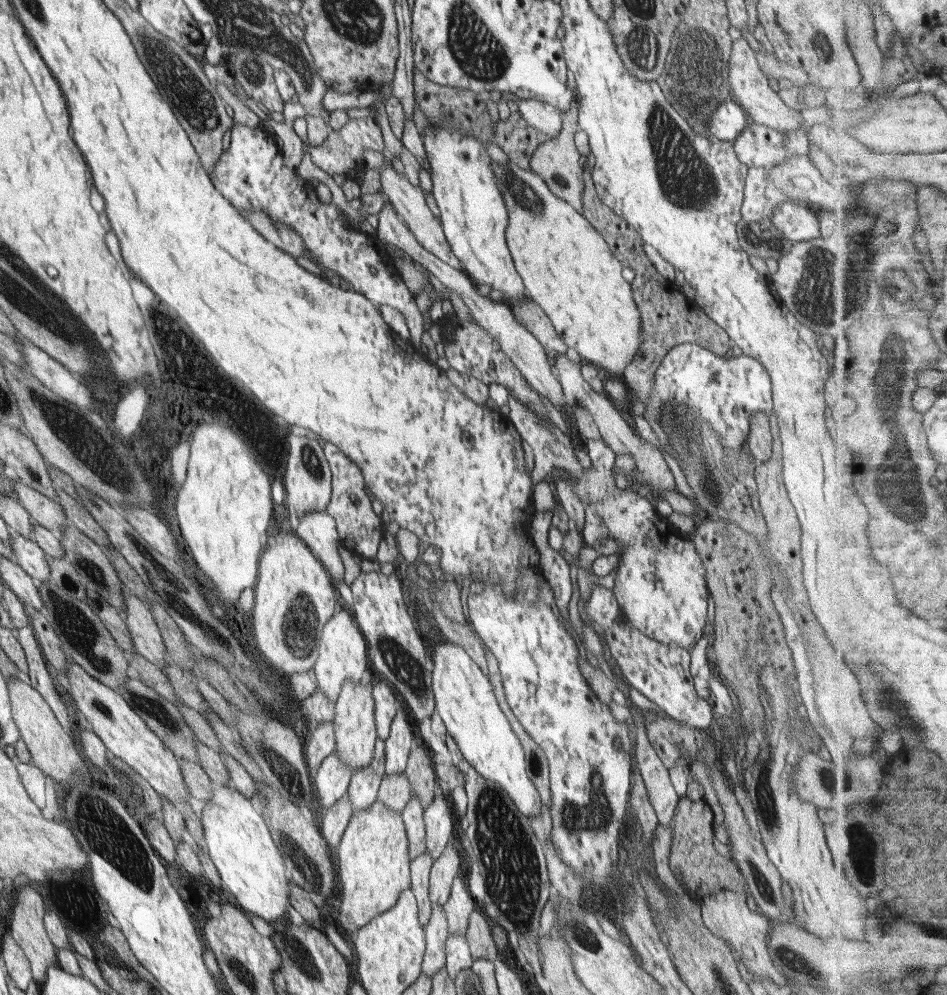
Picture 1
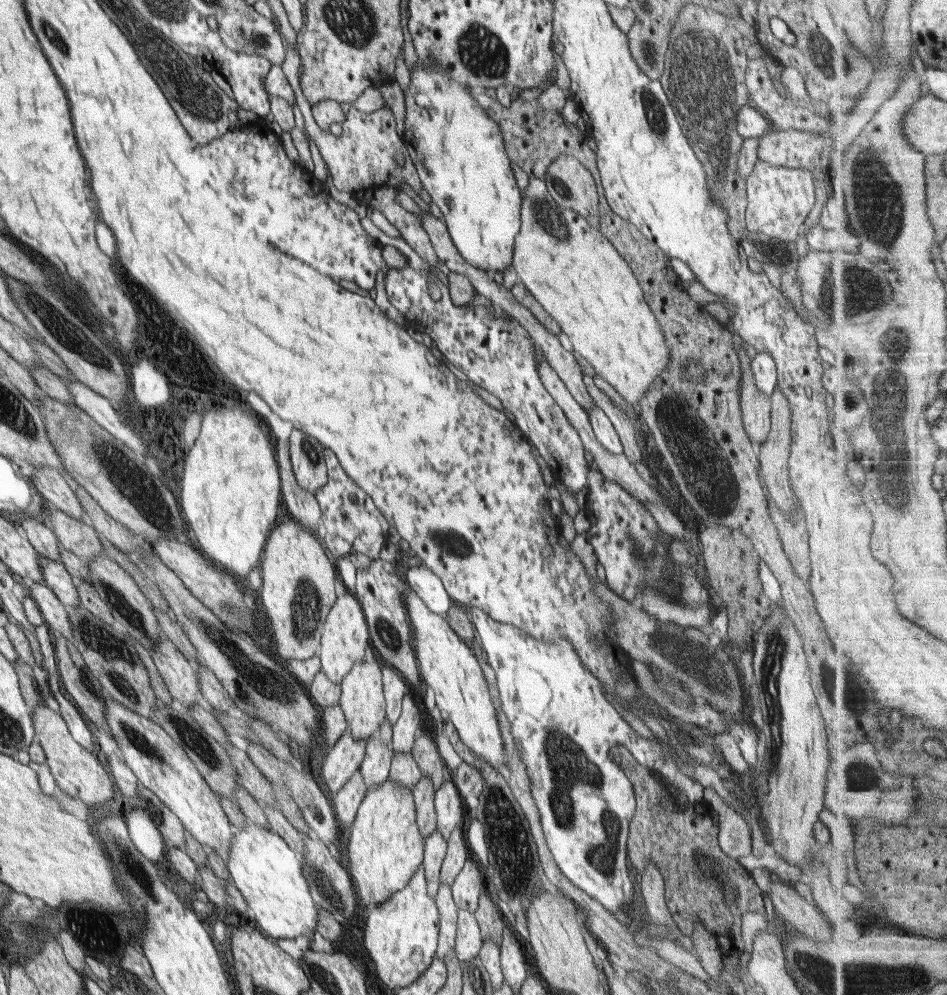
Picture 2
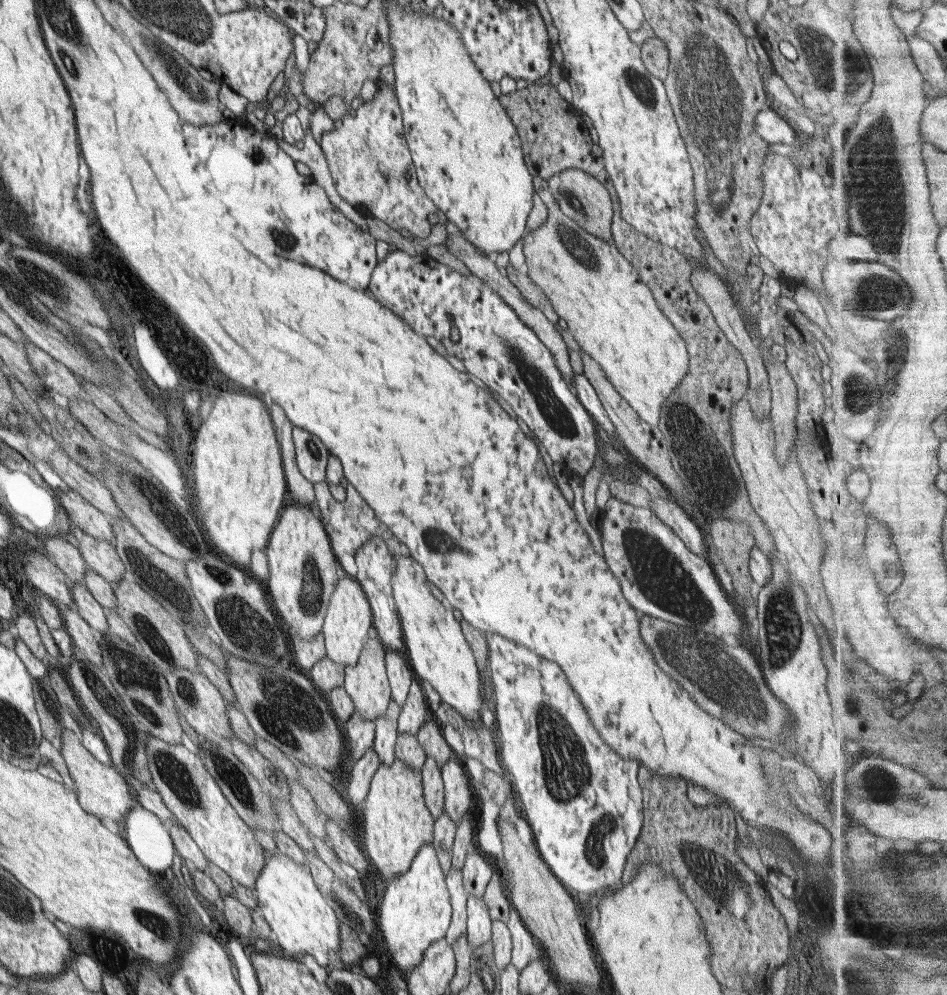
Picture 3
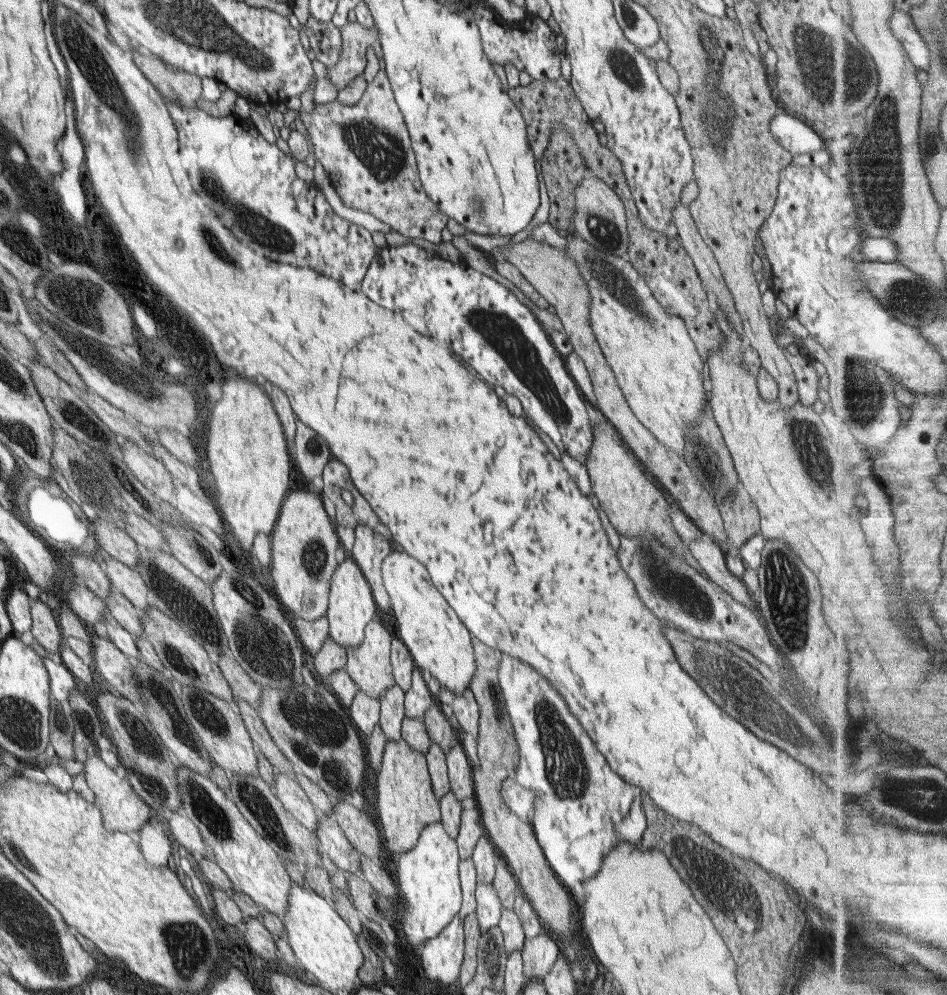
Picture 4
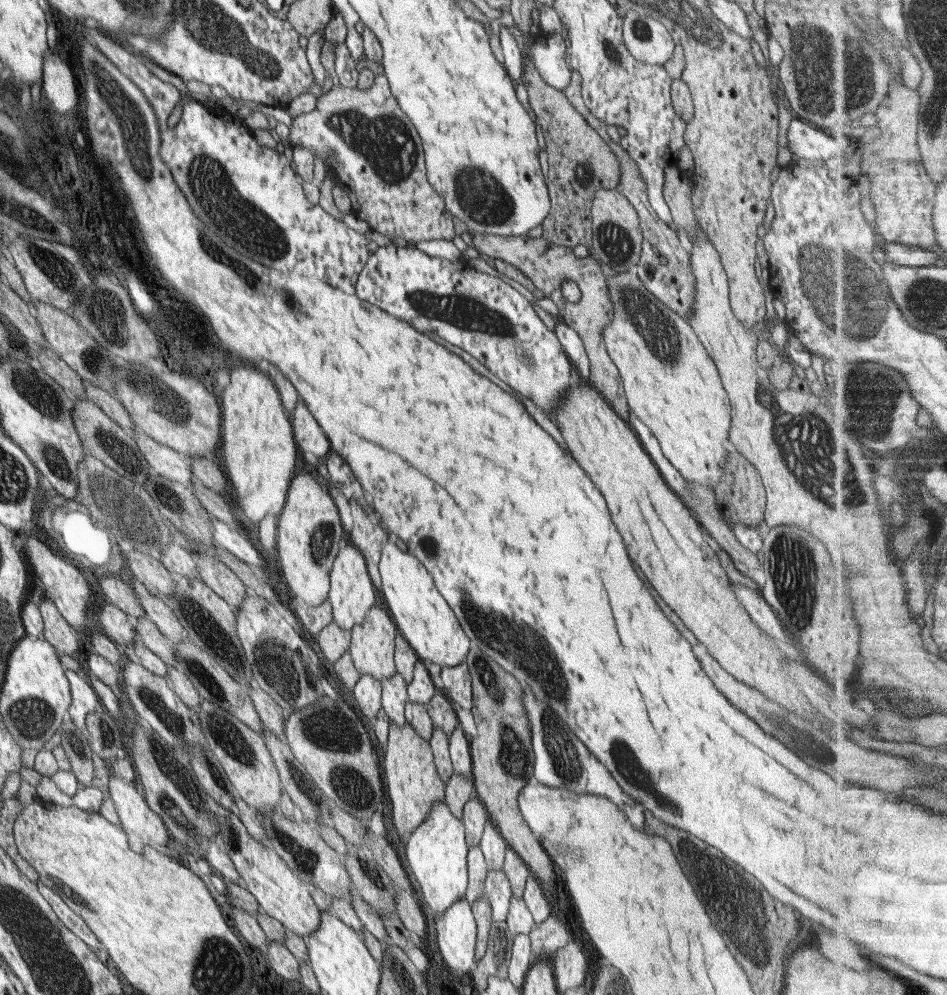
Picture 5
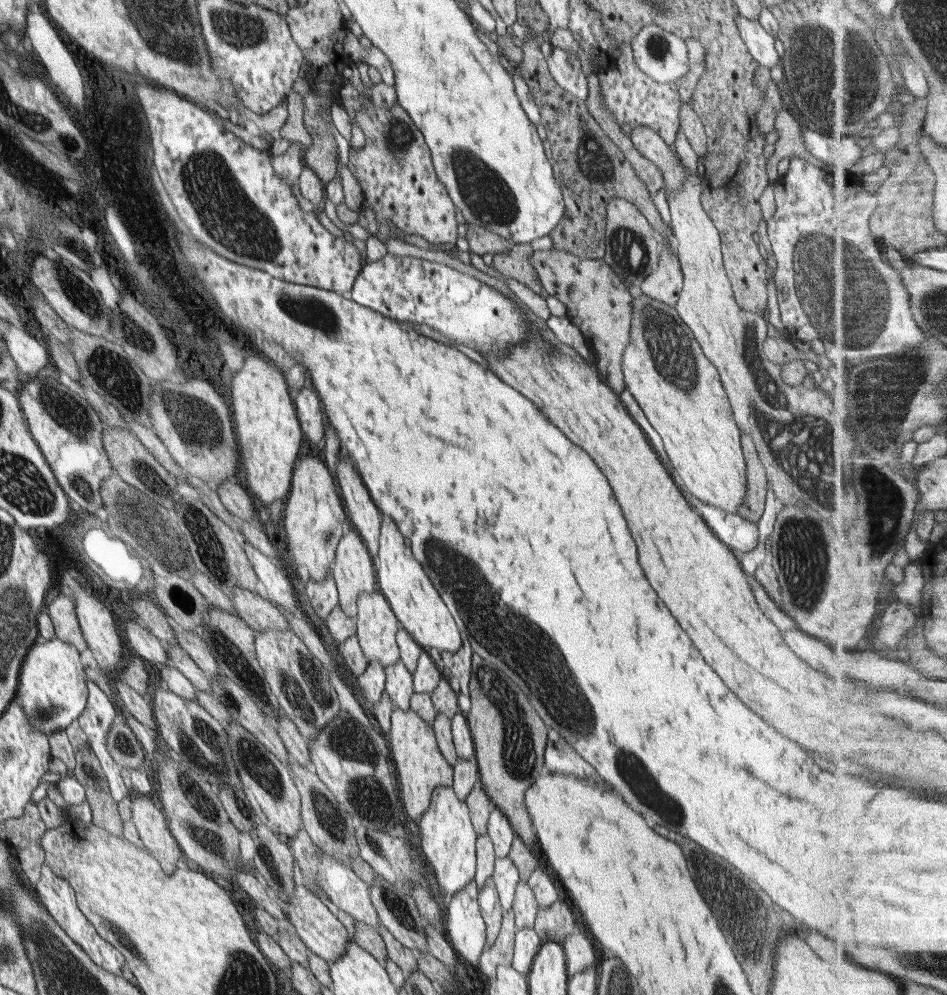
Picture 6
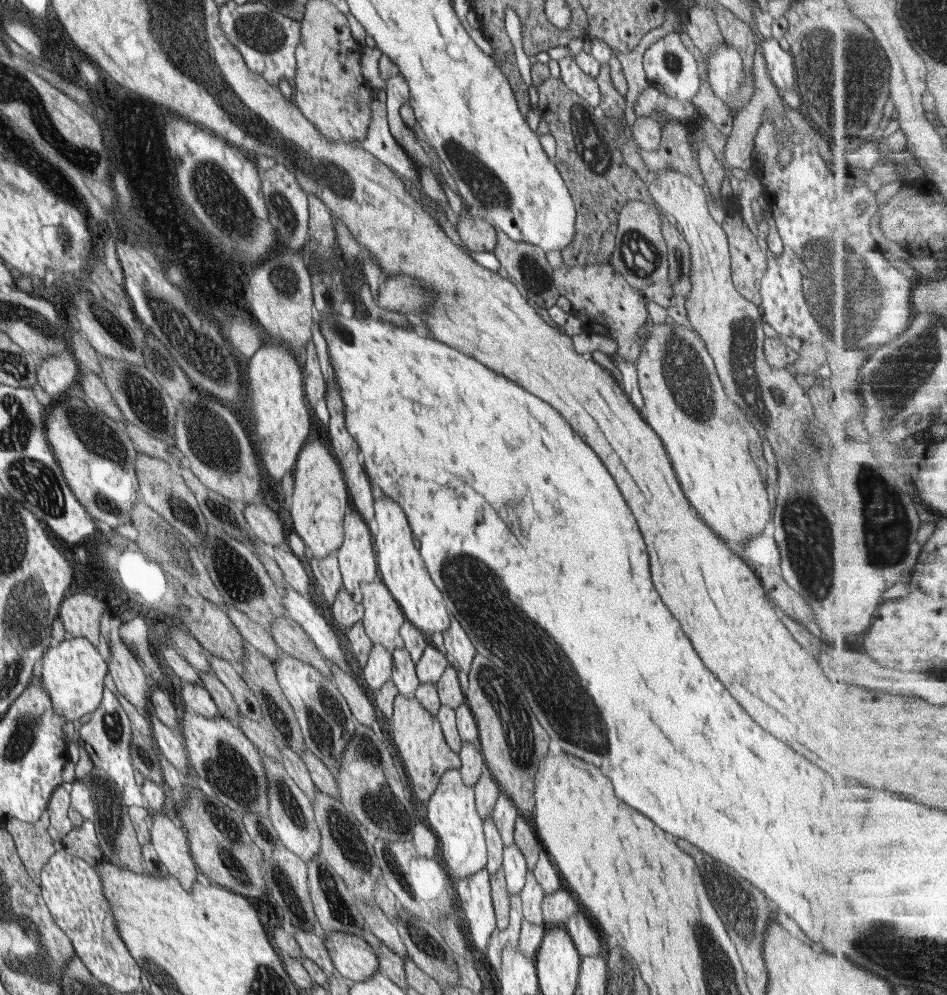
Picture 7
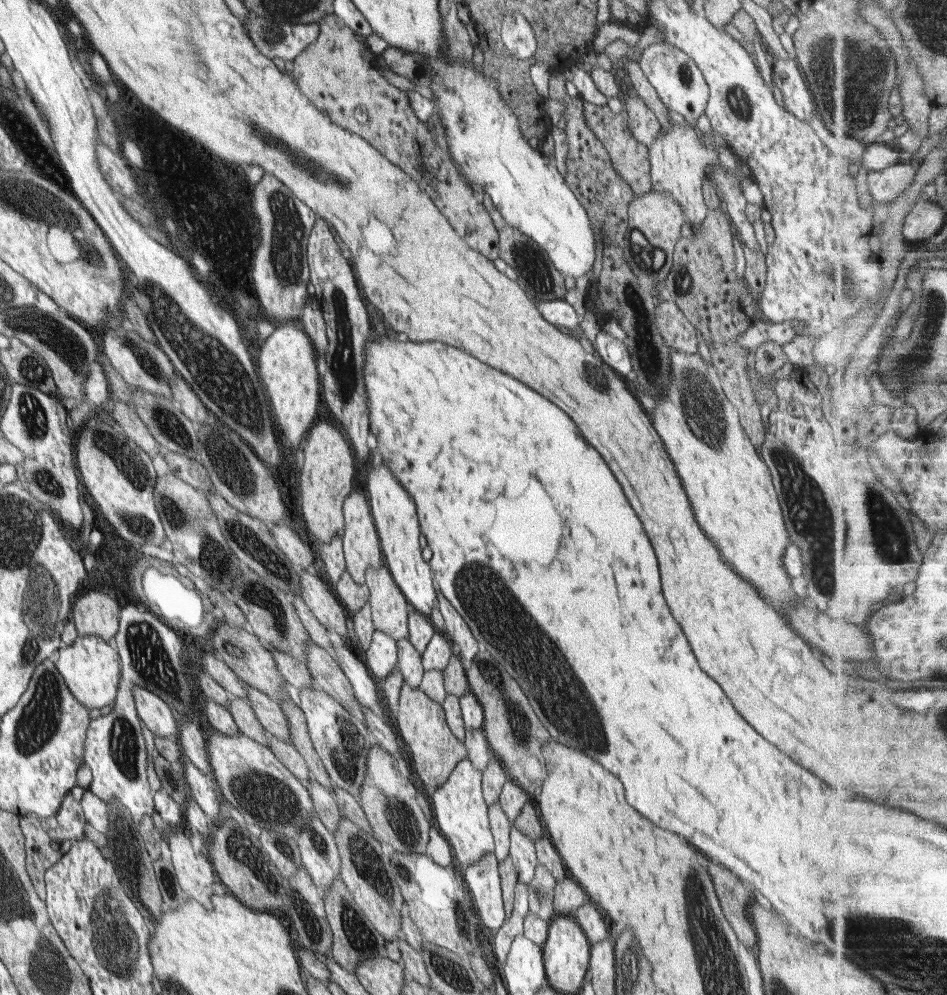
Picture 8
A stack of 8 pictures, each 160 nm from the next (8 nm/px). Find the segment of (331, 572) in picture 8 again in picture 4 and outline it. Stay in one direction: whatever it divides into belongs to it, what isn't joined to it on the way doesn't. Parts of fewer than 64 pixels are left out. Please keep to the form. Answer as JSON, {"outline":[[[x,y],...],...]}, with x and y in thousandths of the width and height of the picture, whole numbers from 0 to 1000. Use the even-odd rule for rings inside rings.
{"outline":[[[310,617],[310,619],[306,619],[305,624],[310,627],[310,635],[320,651],[329,658],[340,651],[344,641],[347,640],[345,618],[331,624],[323,624]]]}

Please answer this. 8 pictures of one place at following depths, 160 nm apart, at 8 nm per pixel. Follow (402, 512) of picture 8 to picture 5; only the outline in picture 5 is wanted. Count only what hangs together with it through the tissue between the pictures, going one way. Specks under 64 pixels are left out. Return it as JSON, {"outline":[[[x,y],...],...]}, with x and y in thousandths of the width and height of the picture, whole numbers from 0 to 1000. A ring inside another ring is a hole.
{"outline":[[[409,543],[403,548],[400,564],[402,580],[401,593],[405,596],[408,609],[418,628],[420,636],[438,653],[441,661],[460,666],[466,670],[484,669],[492,663],[496,643],[490,636],[479,614],[460,591],[456,579],[432,555],[426,555],[416,545]]]}

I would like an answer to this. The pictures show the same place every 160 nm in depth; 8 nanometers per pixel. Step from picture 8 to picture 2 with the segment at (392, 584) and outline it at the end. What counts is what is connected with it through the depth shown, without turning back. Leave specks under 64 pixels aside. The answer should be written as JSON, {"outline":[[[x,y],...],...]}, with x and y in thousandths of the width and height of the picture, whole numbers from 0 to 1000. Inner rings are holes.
{"outline":[[[390,651],[382,665],[376,666],[371,674],[360,683],[360,704],[358,709],[363,715],[366,734],[377,743],[384,743],[386,746],[401,732],[408,720],[408,703],[404,694],[403,671],[404,666],[400,663],[395,654]]]}

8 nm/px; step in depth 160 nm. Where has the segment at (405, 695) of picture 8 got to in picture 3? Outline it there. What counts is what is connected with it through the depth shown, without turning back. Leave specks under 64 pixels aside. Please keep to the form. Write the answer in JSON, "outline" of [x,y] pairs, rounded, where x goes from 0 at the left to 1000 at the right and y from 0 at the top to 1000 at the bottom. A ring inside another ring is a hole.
{"outline":[[[422,763],[411,769],[401,767],[393,780],[391,795],[379,817],[380,852],[393,866],[395,876],[403,885],[432,874],[440,856],[457,844],[459,822],[450,810],[445,775]]]}

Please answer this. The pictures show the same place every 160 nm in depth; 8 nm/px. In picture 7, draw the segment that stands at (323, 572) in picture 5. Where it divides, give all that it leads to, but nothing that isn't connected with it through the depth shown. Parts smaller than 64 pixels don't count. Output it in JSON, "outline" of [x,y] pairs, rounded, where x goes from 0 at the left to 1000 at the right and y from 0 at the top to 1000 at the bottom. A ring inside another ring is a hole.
{"outline":[[[332,442],[318,450],[312,466],[306,519],[310,535],[323,548],[325,562],[340,563],[359,551],[362,545],[363,521],[369,498],[360,468],[351,455],[344,444]]]}

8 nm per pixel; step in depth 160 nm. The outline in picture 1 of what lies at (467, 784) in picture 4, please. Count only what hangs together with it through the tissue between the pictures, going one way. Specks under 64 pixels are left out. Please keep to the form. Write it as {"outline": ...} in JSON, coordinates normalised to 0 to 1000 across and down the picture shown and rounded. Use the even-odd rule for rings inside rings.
{"outline":[[[463,792],[457,805],[449,812],[448,826],[451,854],[460,864],[479,838],[479,820],[469,797]]]}

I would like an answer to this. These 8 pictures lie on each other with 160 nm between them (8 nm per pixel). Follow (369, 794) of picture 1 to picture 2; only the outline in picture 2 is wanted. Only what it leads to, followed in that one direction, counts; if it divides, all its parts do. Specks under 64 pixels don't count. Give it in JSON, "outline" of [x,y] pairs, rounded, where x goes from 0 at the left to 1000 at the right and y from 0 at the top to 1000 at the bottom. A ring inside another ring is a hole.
{"outline":[[[405,723],[401,732],[386,747],[385,761],[379,770],[386,795],[388,791],[399,793],[399,790],[410,783],[413,764],[417,758],[414,748],[414,729],[410,723]]]}

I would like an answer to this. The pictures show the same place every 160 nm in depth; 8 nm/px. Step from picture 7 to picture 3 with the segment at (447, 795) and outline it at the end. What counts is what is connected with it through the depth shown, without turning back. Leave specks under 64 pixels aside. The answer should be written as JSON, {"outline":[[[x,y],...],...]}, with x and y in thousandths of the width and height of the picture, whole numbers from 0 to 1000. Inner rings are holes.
{"outline":[[[454,845],[440,856],[431,875],[411,882],[408,896],[400,903],[397,933],[408,947],[408,955],[420,972],[418,974],[427,981],[446,967],[451,952],[470,943],[477,921],[471,881]]]}

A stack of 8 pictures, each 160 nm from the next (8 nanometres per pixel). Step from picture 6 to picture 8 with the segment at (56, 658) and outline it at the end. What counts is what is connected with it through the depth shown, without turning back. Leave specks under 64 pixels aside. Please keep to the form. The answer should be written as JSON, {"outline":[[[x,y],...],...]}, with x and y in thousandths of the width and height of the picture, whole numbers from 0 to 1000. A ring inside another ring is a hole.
{"outline":[[[99,638],[82,640],[76,649],[64,651],[62,660],[58,665],[61,676],[69,681],[70,688],[89,710],[95,714],[110,712],[121,705],[128,683],[127,670],[133,669],[128,663],[126,656],[114,648],[113,644]]]}

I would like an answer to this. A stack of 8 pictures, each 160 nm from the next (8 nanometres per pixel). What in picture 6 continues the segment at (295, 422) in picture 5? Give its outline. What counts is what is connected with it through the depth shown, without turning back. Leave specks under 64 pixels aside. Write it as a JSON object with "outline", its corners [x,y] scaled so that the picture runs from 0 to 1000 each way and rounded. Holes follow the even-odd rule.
{"outline":[[[326,381],[323,387],[313,396],[310,403],[319,434],[325,440],[329,452],[333,453],[334,446],[343,438],[342,420],[344,418],[342,418],[338,397]]]}

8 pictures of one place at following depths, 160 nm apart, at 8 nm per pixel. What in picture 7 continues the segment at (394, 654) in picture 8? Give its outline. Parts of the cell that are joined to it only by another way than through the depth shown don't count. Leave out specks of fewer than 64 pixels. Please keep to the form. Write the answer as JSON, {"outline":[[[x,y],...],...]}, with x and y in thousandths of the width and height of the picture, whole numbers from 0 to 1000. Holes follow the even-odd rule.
{"outline":[[[394,647],[388,666],[383,669],[384,687],[394,695],[399,693],[409,683],[413,682],[415,674],[414,656],[403,647]]]}

